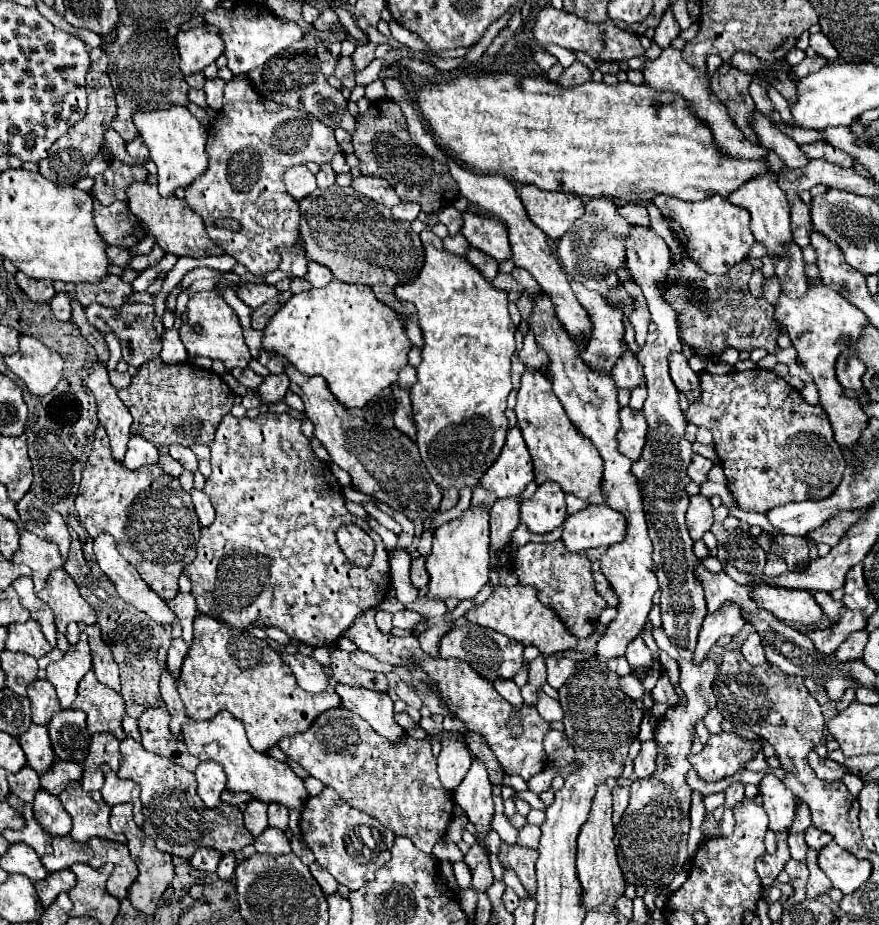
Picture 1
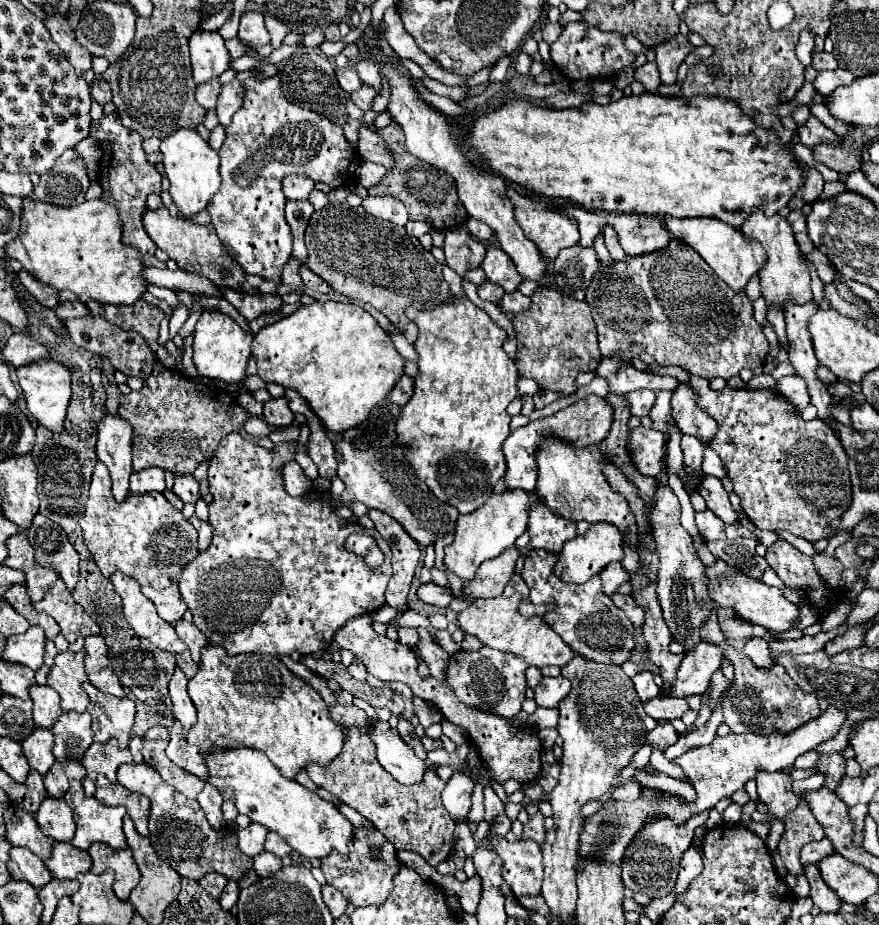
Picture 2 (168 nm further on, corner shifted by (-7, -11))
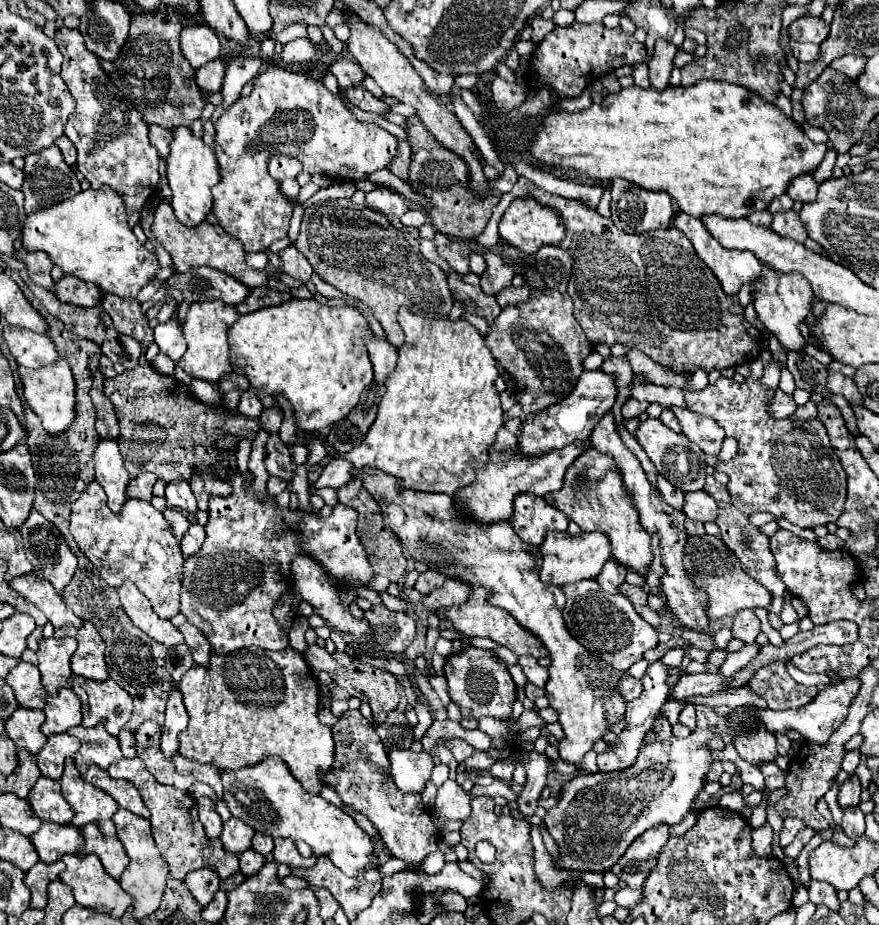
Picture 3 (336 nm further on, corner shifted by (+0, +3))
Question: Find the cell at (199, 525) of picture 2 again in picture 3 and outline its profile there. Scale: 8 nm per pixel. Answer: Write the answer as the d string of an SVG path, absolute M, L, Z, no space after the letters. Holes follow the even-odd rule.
M193 522L193 524L189 526L189 530L185 532L183 540L179 542L179 544L181 544L181 554L183 554L185 558L197 554L197 552L201 550L203 540L205 540L205 530L203 530L203 526L197 524L197 522Z

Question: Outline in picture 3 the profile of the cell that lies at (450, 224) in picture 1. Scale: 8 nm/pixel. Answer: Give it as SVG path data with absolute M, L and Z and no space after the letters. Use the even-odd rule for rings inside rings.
M451 240L447 246L439 246L437 254L449 262L449 266L459 274L465 276L469 274L469 254L471 248L465 240Z

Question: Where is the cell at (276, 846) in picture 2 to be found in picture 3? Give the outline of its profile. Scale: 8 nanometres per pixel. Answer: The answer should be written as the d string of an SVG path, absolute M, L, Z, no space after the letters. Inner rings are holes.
M257 832L253 836L253 850L255 852L261 852L263 856L269 856L273 852L273 838L263 834L263 832Z

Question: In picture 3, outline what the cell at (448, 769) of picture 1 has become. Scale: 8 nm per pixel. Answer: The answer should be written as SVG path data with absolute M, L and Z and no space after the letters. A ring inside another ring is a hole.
M447 780L437 790L435 810L449 820L467 820L471 814L469 794L455 780Z

